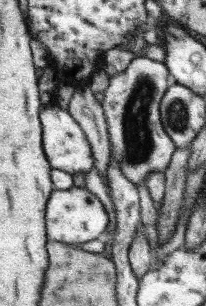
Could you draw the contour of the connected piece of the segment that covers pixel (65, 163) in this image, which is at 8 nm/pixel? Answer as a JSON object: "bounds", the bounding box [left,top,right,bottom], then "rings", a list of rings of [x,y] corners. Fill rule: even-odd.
{"bounds":[41,105,95,173],"rings":[[[56,105],[46,106],[41,113],[43,121],[43,146],[51,161],[53,169],[61,169],[68,173],[88,173],[95,167],[95,157],[91,141],[87,138],[83,126],[76,121],[69,109],[64,110]]]}

